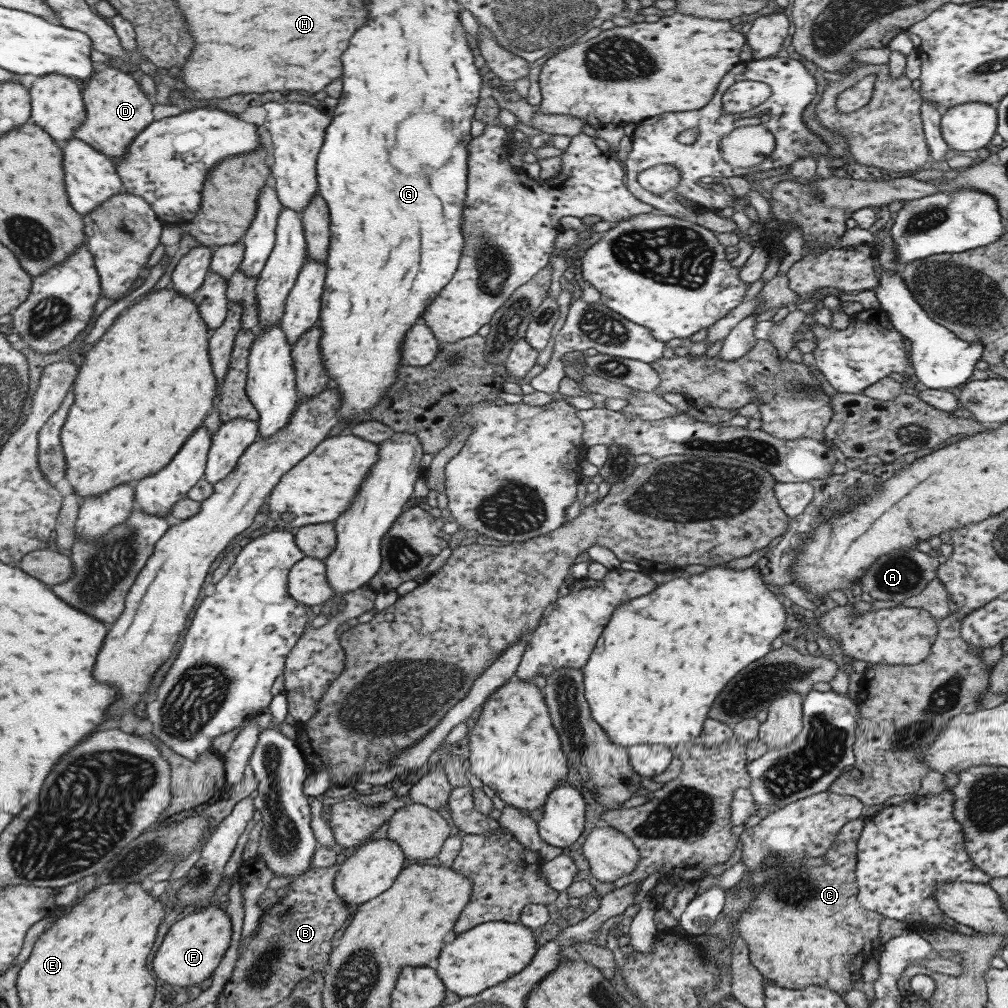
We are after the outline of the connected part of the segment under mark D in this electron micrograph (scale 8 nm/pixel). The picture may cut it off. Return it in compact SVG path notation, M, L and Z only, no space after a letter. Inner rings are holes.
M115 66L97 67L80 93L85 120L81 127L75 128L73 136L110 158L123 158L131 140L153 121L151 99L133 78Z

